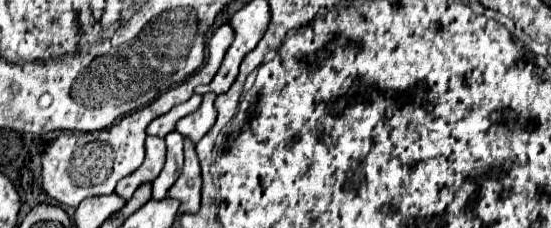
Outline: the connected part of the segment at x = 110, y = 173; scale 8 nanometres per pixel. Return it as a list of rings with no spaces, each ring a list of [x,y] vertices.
[[[225,23],[209,39],[209,55],[207,55],[205,65],[195,75],[191,75],[185,83],[177,85],[175,89],[165,91],[161,97],[157,97],[147,107],[137,109],[131,115],[125,115],[121,121],[117,121],[115,125],[111,125],[107,129],[91,131],[91,133],[59,135],[49,145],[49,149],[43,153],[43,189],[45,189],[45,193],[51,195],[53,199],[57,199],[59,203],[71,205],[71,207],[77,207],[87,197],[113,193],[117,181],[123,179],[125,175],[133,173],[143,163],[147,125],[155,117],[165,115],[175,105],[185,103],[193,95],[197,85],[209,83],[213,79],[213,75],[219,71],[219,67],[223,63],[229,43],[233,43],[233,27],[229,27],[229,23]]]

